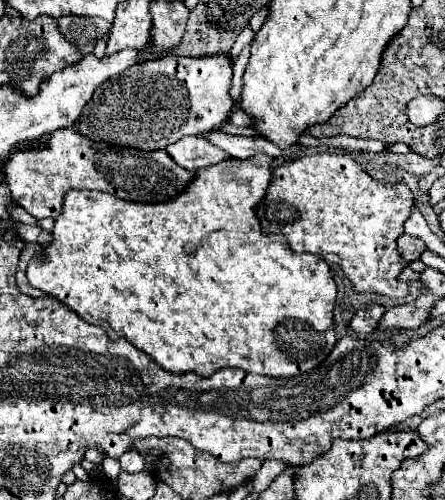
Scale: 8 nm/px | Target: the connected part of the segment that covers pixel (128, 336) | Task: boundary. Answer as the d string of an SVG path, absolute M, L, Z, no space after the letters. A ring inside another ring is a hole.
M257 154L245 160L223 160L219 164L199 168L197 180L191 182L191 186L177 196L171 202L165 204L135 204L135 202L123 202L121 198L115 198L107 192L89 192L89 190L73 190L67 192L63 202L63 212L55 220L53 228L53 244L45 246L43 252L47 252L45 260L33 258L27 268L29 284L65 306L69 306L73 312L77 312L85 322L101 326L111 340L125 338L135 348L149 354L161 368L173 374L185 374L195 372L197 376L209 376L221 368L241 368L251 374L265 374L273 378L289 378L295 374L309 372L311 368L319 366L327 354L333 350L337 336L335 336L335 322L333 322L333 308L335 308L335 296L337 286L331 276L329 264L315 254L295 254L291 252L287 240L282 234L267 235L261 232L259 220L255 216L253 206L261 202L269 184L271 164L275 158L266 154Z

